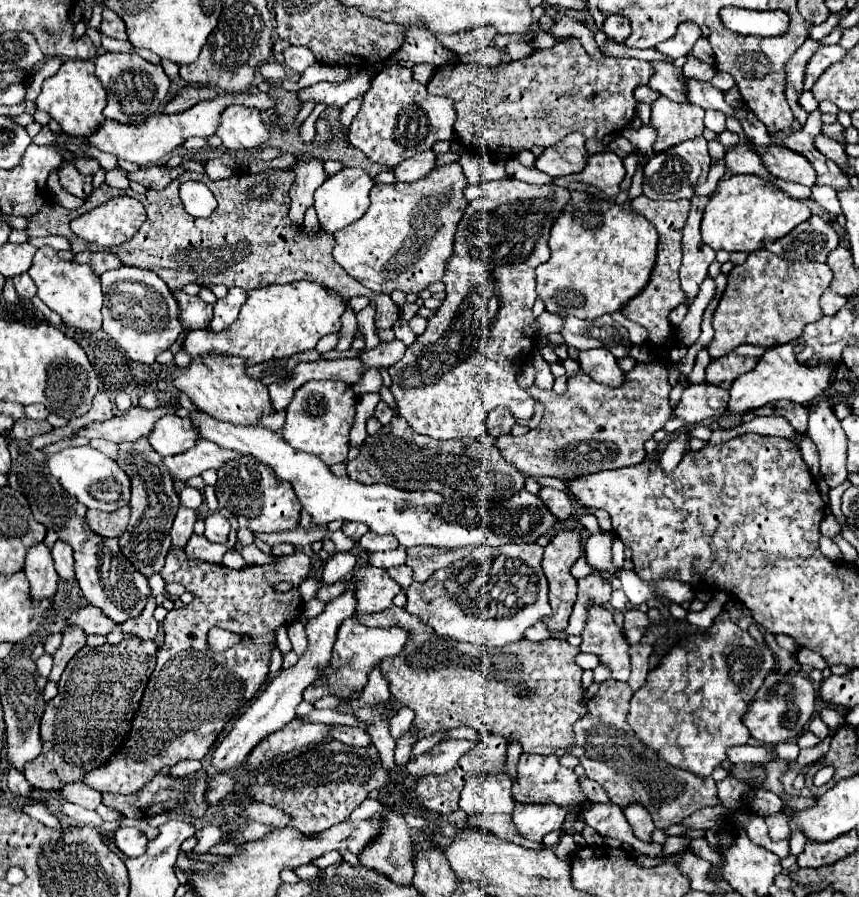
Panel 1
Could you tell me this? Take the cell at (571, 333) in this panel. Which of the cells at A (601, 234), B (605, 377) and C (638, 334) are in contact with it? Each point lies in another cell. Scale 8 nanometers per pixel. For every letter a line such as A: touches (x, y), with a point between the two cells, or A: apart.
A: touches (593, 319)
B: touches (601, 348)
C: touches (622, 326)

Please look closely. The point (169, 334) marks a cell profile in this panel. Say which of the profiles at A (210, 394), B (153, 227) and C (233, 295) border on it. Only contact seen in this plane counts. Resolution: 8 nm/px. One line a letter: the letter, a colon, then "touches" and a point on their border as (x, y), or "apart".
A: apart
B: touches (152, 271)
C: apart

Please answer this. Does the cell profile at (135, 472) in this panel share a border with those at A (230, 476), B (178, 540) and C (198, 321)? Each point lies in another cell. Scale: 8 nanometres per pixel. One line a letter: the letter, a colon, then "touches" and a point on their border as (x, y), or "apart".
A: apart
B: touches (171, 528)
C: apart

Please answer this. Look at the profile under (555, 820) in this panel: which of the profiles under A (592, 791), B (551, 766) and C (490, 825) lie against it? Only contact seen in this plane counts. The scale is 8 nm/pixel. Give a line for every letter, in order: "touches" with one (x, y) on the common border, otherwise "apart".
A: apart
B: touches (543, 803)
C: touches (521, 834)

